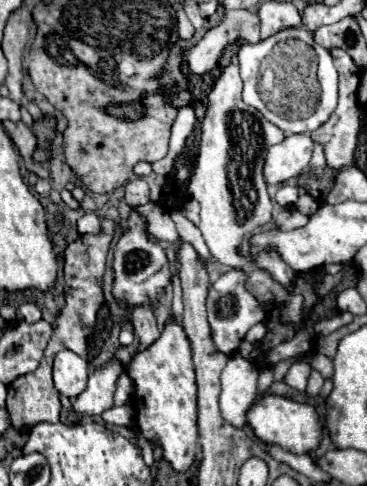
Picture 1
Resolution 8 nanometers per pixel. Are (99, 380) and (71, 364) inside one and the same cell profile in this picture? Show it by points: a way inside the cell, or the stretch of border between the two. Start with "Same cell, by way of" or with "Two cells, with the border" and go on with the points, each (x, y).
Two cells, with the border (72, 401), (76, 397), (78, 397), (80, 393), (83, 393), (86, 390), (90, 372)

